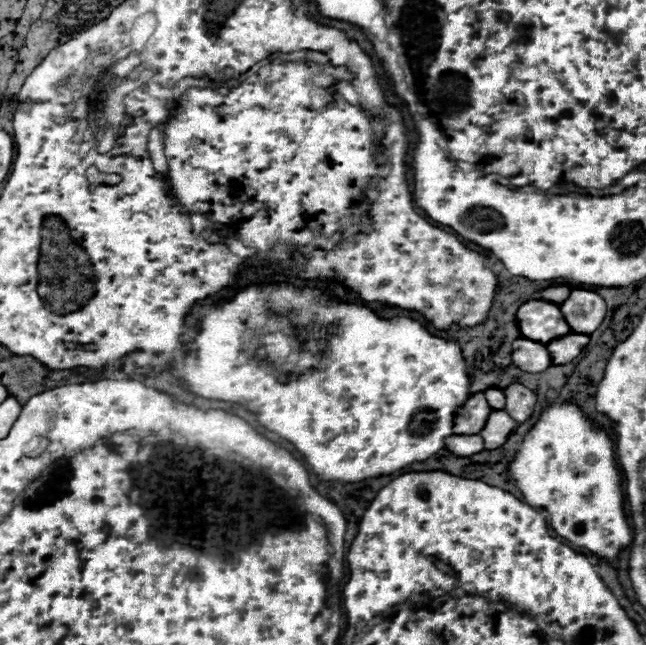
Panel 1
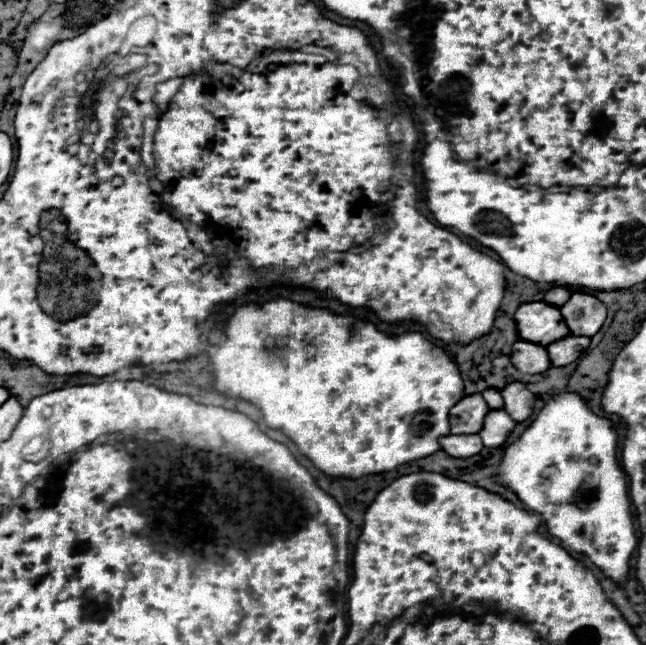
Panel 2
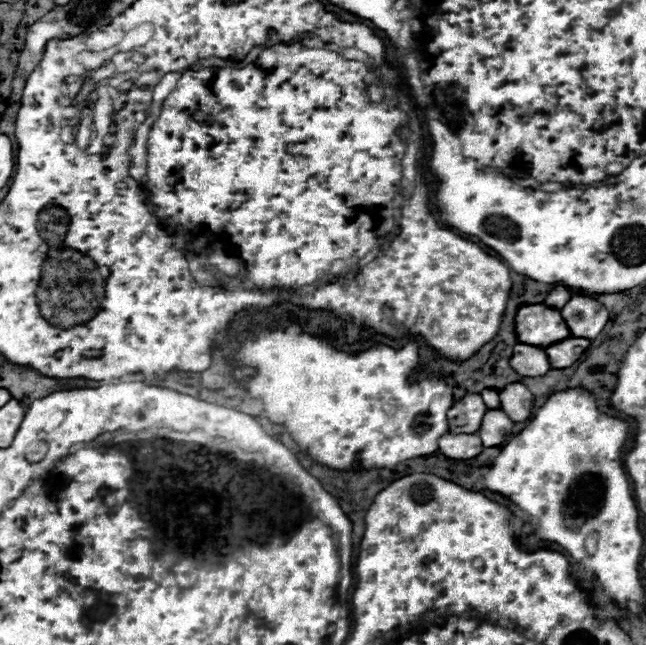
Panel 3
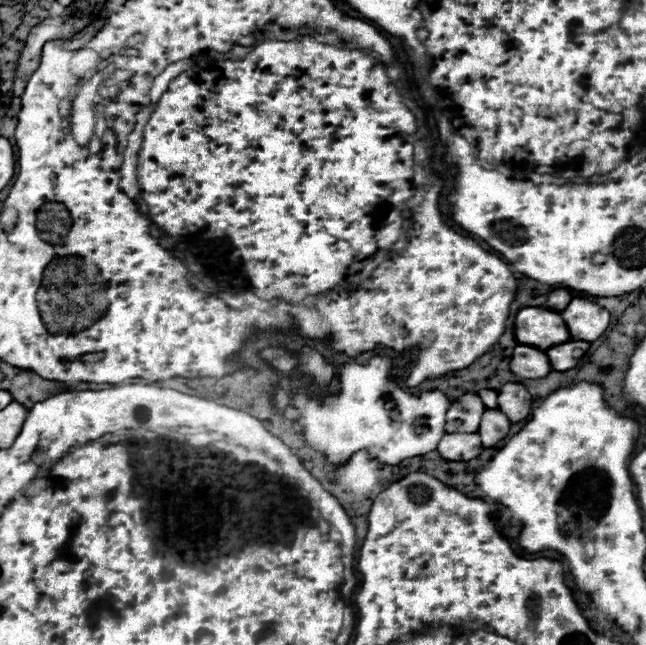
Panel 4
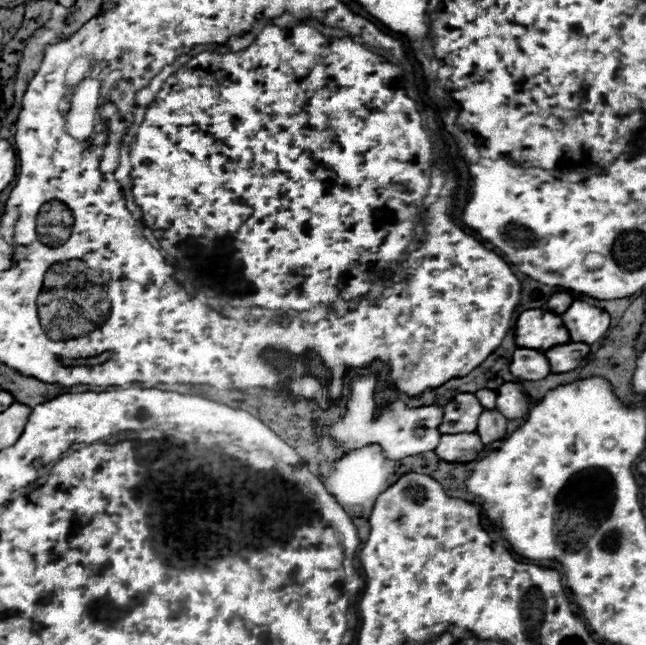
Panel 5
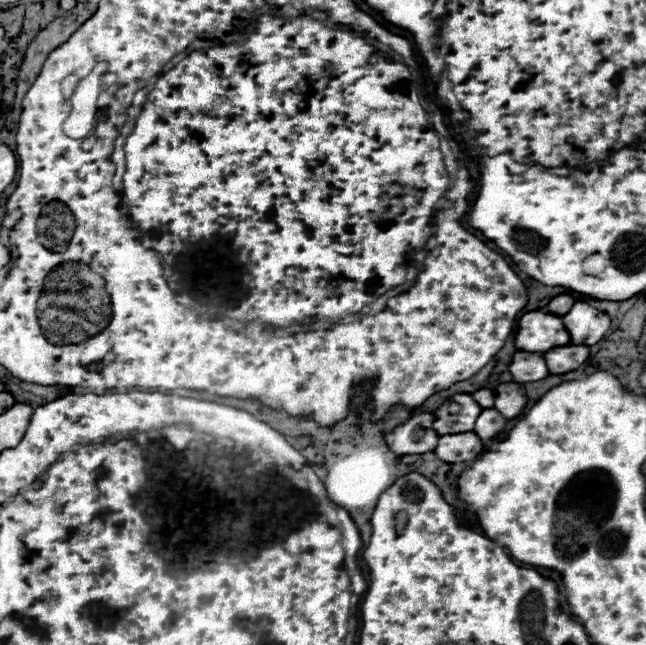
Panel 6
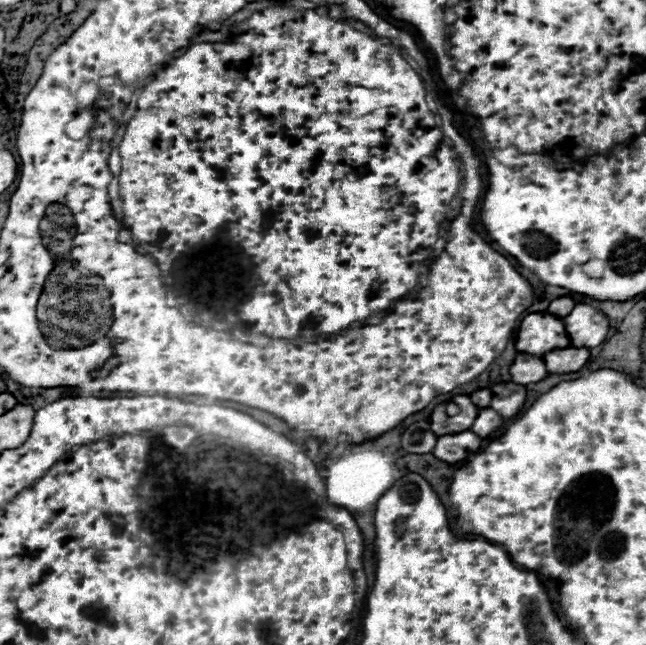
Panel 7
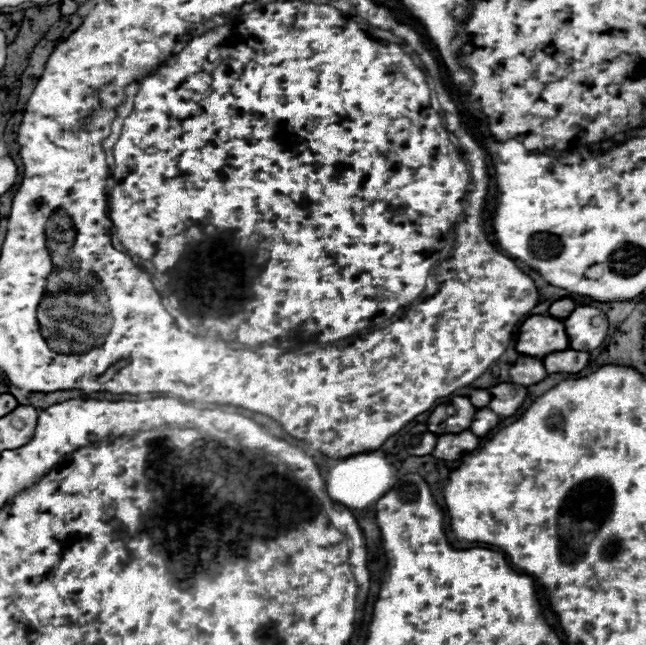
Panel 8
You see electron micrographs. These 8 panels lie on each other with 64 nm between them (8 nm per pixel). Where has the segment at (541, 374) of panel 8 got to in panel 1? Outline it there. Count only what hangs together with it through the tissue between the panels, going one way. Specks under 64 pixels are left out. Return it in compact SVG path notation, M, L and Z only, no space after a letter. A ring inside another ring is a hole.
M518 338L512 344L512 364L518 366L524 372L544 372L548 366L552 366L550 354L544 344L528 340L528 338Z

